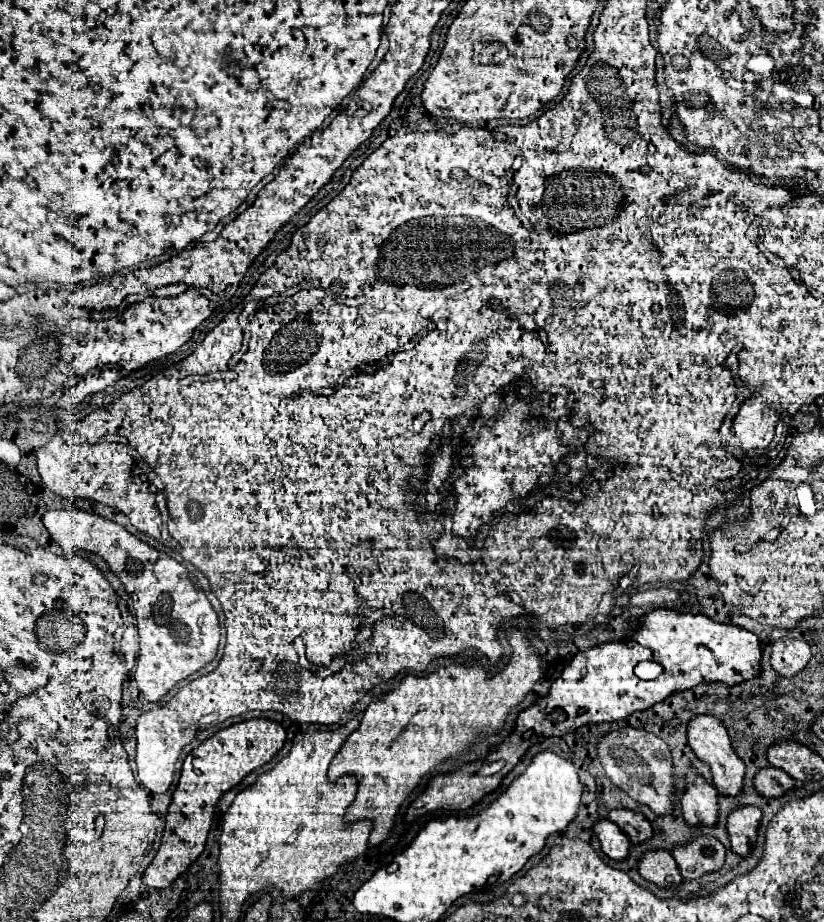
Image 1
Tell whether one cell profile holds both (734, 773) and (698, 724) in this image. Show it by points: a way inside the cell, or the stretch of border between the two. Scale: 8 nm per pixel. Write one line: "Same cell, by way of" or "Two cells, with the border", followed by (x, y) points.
Same cell, by way of (728, 766), (708, 743)

